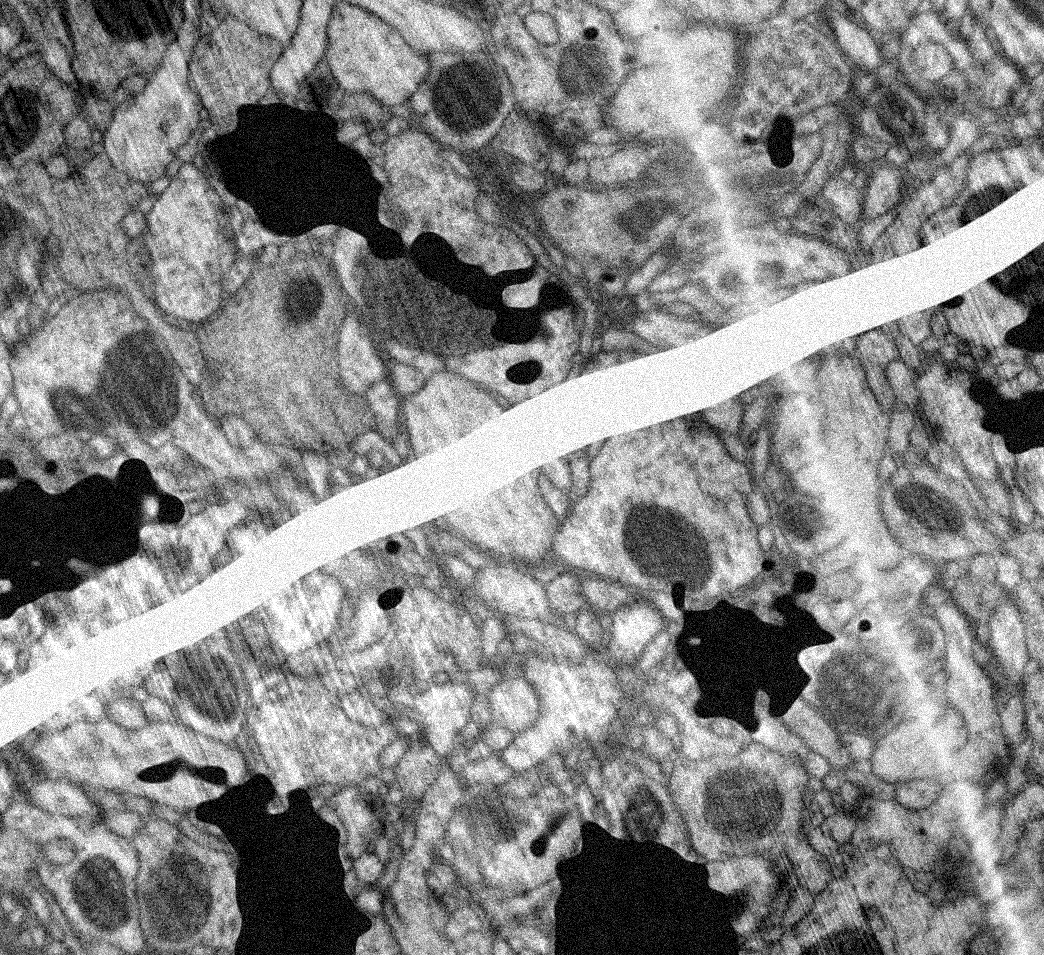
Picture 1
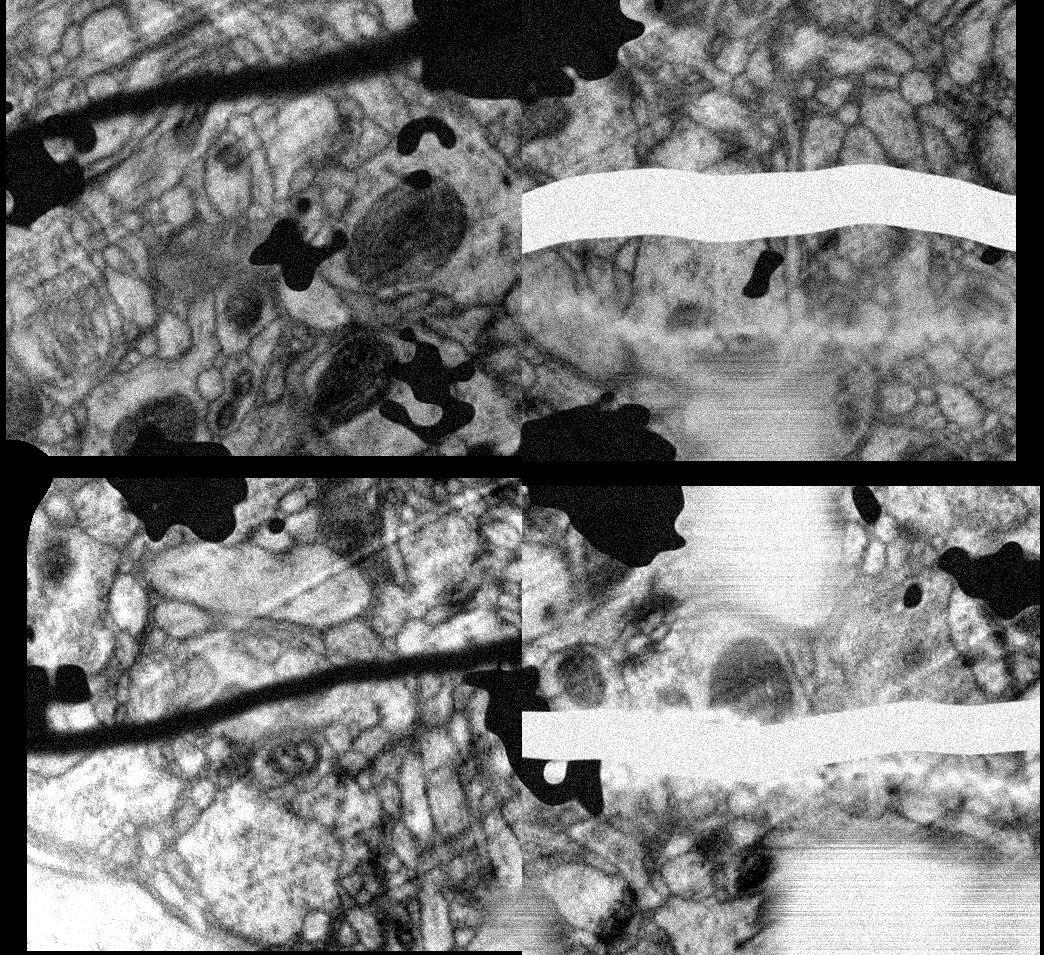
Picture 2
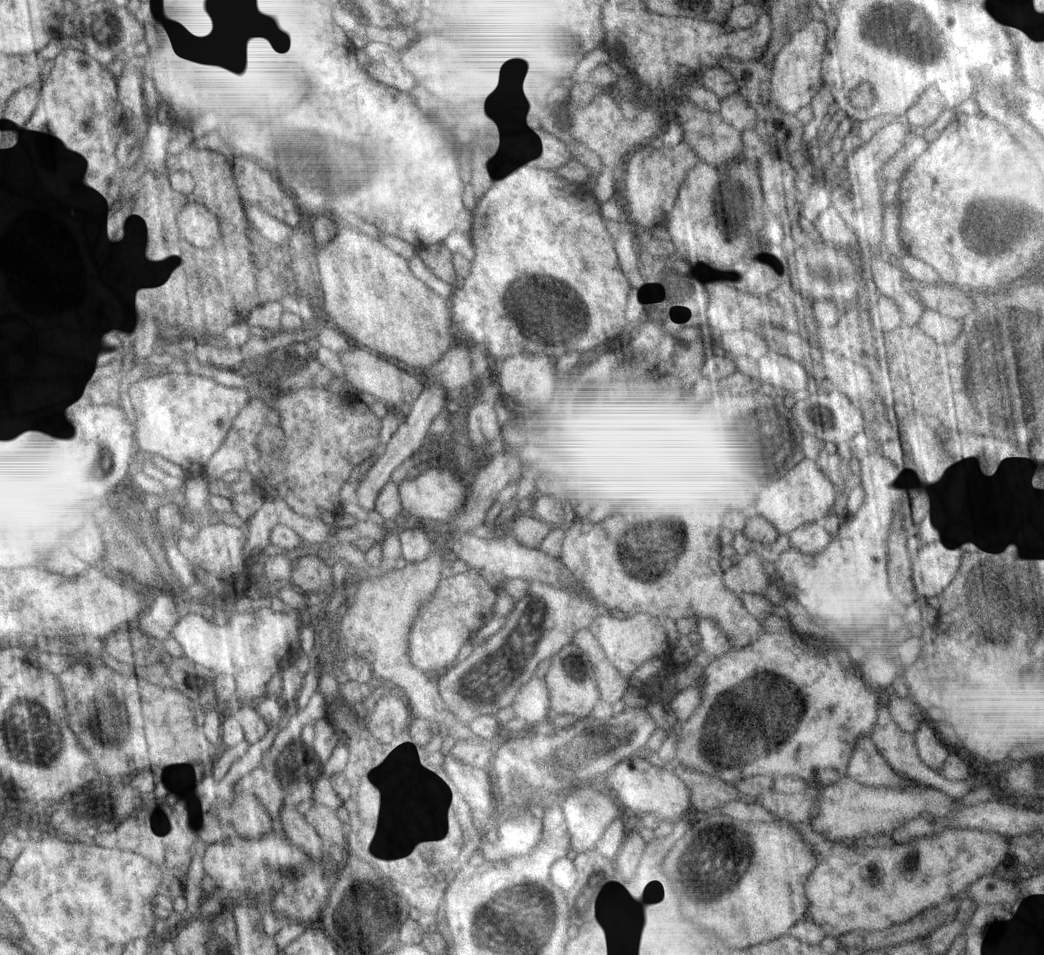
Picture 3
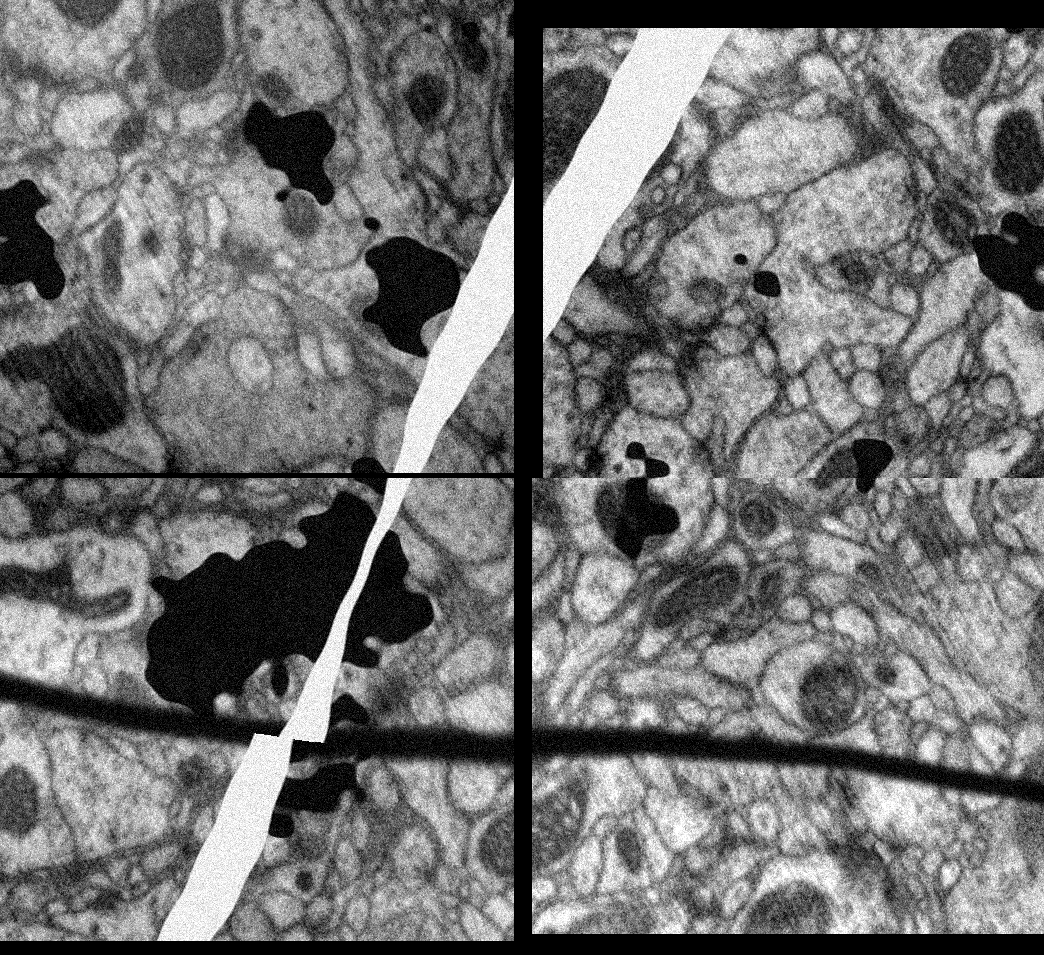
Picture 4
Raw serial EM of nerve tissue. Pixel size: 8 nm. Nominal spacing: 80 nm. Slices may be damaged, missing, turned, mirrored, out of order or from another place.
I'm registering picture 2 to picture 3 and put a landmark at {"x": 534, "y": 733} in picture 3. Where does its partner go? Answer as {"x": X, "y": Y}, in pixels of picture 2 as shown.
{"x": 192, "y": 235}

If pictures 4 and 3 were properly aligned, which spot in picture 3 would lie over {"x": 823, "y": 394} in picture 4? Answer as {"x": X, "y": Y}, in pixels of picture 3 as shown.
{"x": 693, "y": 119}

